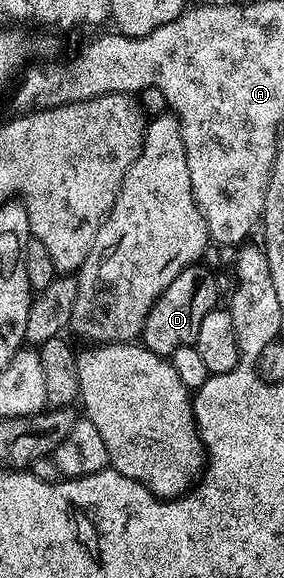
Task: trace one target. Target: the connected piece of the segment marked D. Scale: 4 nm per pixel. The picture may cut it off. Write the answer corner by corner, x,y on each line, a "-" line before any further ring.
202,265
185,266
180,276
176,276
176,280
172,280
172,284
164,288
144,320
140,335
141,345
163,356
176,352
176,348
194,345
200,332
200,320
204,320
204,316
208,316
208,312
212,312
219,305
218,282
214,279
213,272

